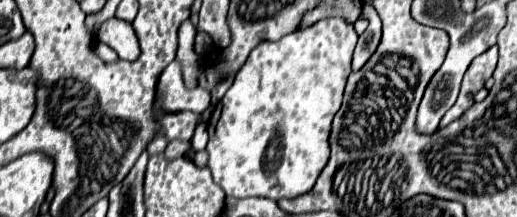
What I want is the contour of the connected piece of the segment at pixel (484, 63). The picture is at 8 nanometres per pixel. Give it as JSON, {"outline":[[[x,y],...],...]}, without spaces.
{"outline":[[[498,45],[490,47],[488,51],[484,51],[482,55],[478,55],[470,63],[470,67],[468,67],[468,71],[466,71],[466,75],[462,79],[460,95],[458,95],[454,107],[442,117],[440,129],[450,125],[454,119],[458,119],[464,111],[468,111],[474,105],[474,93],[478,93],[484,87],[484,83],[492,77],[494,69],[496,69],[496,61],[498,61]]]}

